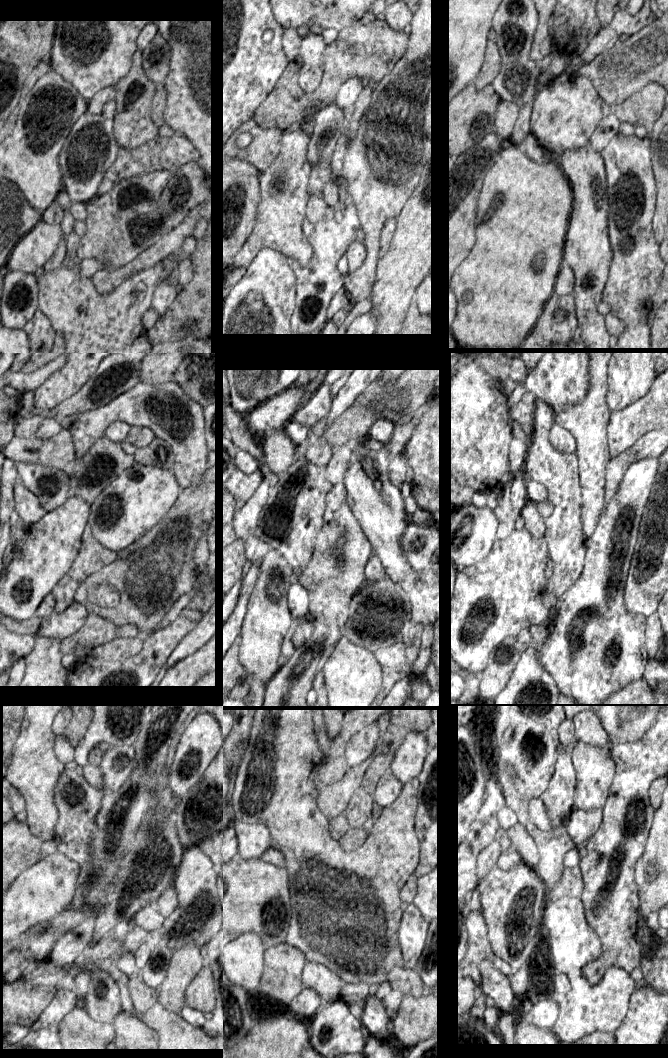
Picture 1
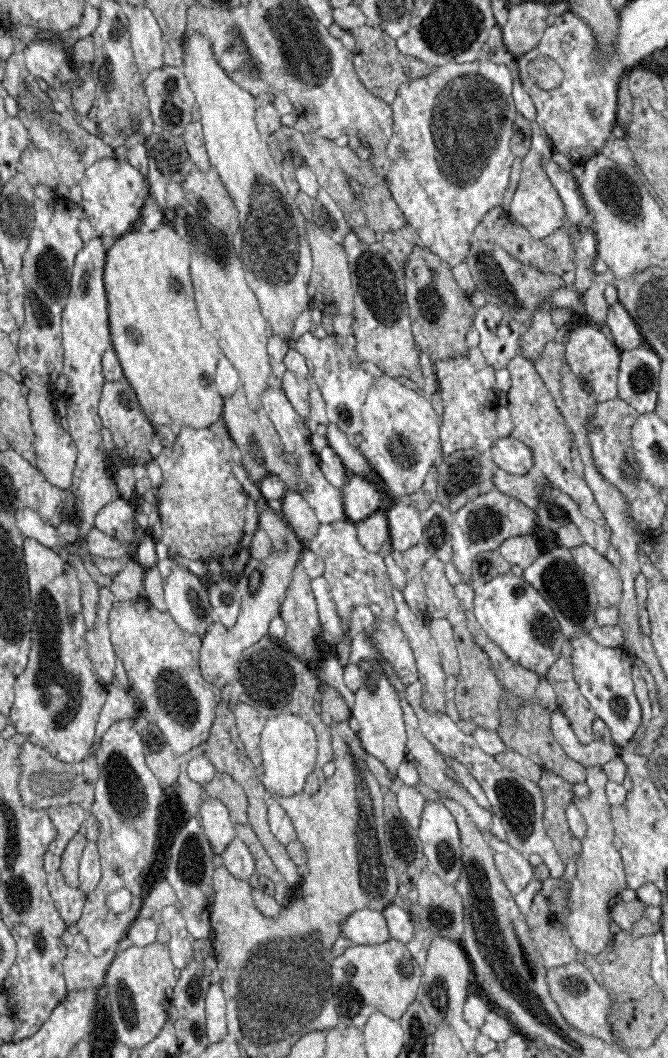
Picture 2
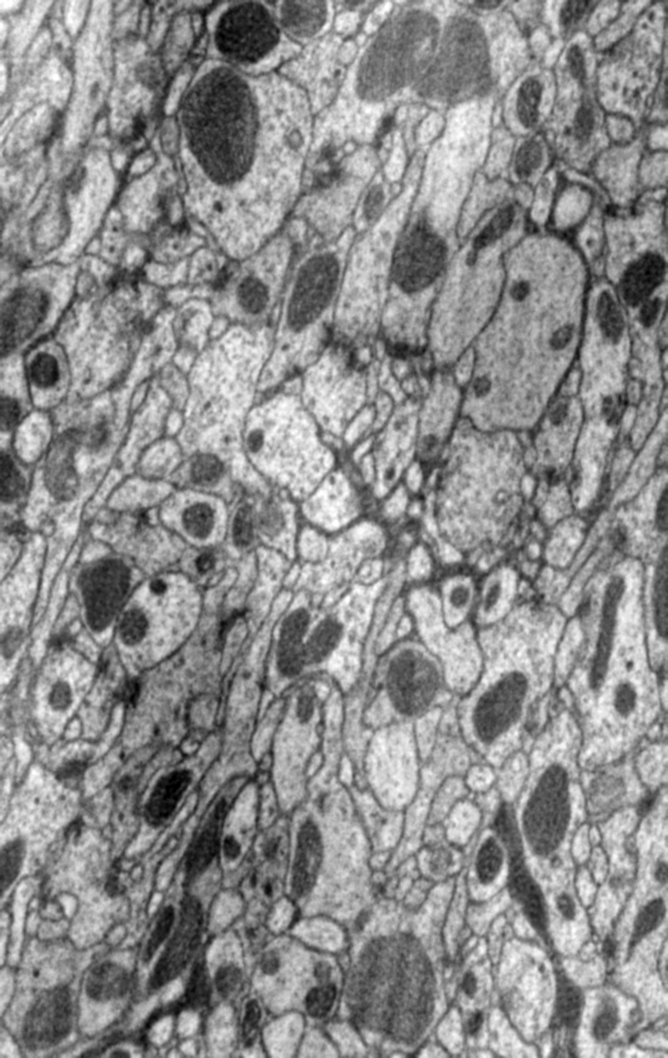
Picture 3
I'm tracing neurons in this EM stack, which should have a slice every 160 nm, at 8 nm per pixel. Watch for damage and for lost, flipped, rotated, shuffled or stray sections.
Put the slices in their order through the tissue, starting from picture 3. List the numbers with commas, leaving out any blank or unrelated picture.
3, 2, 1

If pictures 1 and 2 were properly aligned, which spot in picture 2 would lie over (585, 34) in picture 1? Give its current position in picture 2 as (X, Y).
(100, 110)

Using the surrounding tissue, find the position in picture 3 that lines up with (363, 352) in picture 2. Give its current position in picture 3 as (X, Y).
(327, 354)

